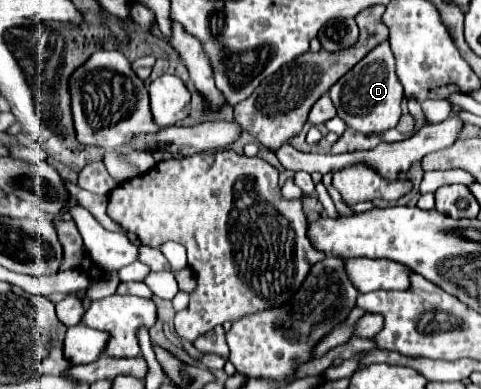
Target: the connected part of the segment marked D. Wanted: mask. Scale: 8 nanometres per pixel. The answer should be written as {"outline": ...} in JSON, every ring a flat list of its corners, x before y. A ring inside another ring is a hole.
{"outline":[[389,40,373,48,363,60,359,60,331,90,329,96,337,108,339,118,347,122,347,126,355,132,375,134,393,128,401,116,403,102,403,86,399,84,395,72,395,58,389,46]]}

